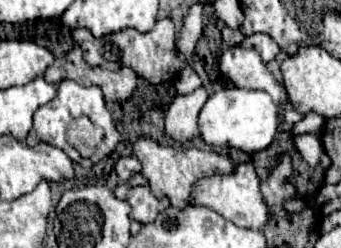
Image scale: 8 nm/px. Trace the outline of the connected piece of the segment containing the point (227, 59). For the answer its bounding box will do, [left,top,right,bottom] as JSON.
[220,45,302,129]

